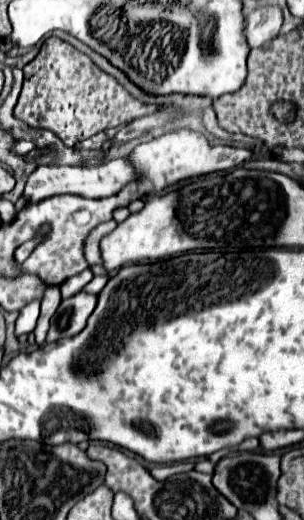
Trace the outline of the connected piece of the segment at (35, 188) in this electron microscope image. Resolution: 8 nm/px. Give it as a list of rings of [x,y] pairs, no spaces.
[[[126,158],[108,160],[108,162],[104,162],[100,166],[92,166],[92,168],[38,166],[28,176],[24,196],[28,198],[28,202],[32,202],[32,200],[44,200],[44,198],[56,196],[56,194],[78,194],[78,196],[86,196],[86,198],[106,198],[106,196],[114,196],[116,192],[120,192],[120,188],[124,184],[128,184],[130,180],[134,180],[134,170],[126,162]]]

